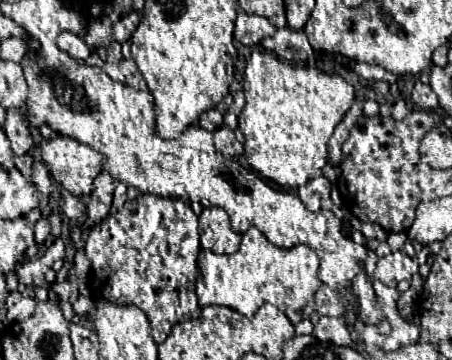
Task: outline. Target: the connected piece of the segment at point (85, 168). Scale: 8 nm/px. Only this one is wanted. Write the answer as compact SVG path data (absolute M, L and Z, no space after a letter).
M64 136L44 142L42 160L52 178L78 198L92 192L92 182L104 166L104 154Z

